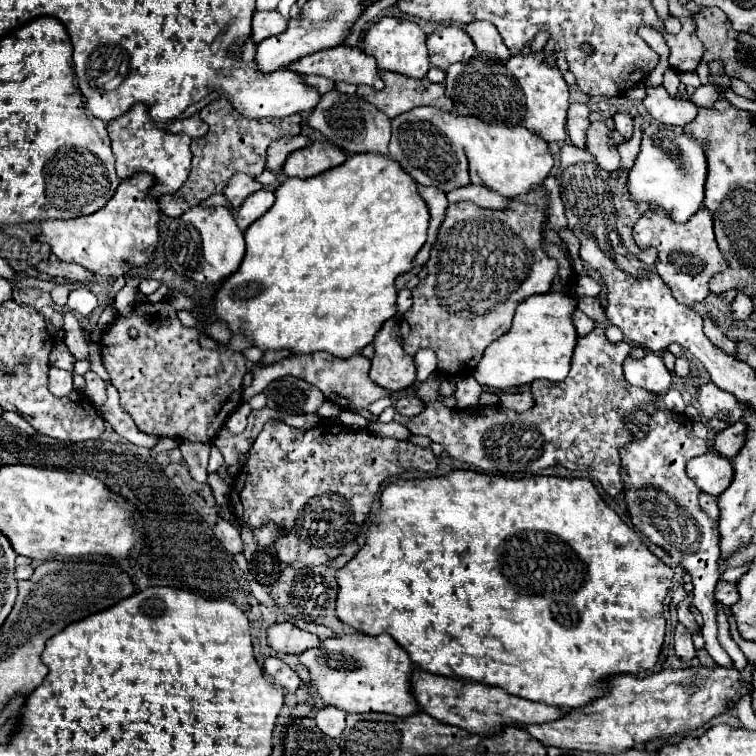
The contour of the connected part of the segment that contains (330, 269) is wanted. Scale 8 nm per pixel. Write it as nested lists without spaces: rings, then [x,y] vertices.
[[[374,152],[352,154],[346,160],[346,164],[330,168],[328,172],[324,172],[320,176],[306,178],[306,180],[286,178],[276,188],[274,206],[246,230],[246,234],[244,234],[246,236],[246,256],[244,256],[238,272],[234,272],[220,286],[220,290],[216,294],[216,302],[214,302],[214,312],[216,312],[218,318],[224,318],[228,322],[232,332],[240,332],[240,334],[252,338],[254,346],[258,346],[260,350],[290,348],[296,354],[310,354],[310,352],[324,350],[328,354],[340,356],[340,358],[348,358],[348,356],[360,352],[364,346],[372,344],[372,340],[376,338],[376,334],[380,332],[384,322],[398,314],[398,306],[396,306],[398,290],[396,290],[394,282],[396,282],[398,276],[412,270],[412,262],[426,242],[428,220],[430,220],[430,212],[428,212],[428,206],[426,206],[424,198],[418,192],[416,180],[408,172],[404,172],[404,168],[400,168],[400,164],[396,160],[392,160],[388,156],[382,156],[382,154],[374,154]]]

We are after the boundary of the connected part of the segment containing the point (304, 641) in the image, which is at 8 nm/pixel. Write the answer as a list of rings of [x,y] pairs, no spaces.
[[[282,622],[268,628],[268,644],[278,654],[300,654],[310,648],[318,648],[320,638],[296,628],[292,622]]]

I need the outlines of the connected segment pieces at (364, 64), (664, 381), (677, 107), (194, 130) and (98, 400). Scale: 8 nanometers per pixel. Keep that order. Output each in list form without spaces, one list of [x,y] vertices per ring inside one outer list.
[[[336,46],[330,50],[320,50],[308,54],[296,62],[290,62],[290,70],[300,76],[318,74],[326,76],[334,82],[350,82],[350,84],[368,84],[376,90],[382,90],[384,84],[378,76],[376,60],[366,56],[358,46]]]
[[[646,352],[644,358],[628,356],[624,360],[624,378],[632,386],[638,386],[656,394],[664,394],[672,384],[672,374],[664,366],[662,358],[652,352]]]
[[[646,86],[646,98],[642,104],[654,120],[668,126],[686,126],[698,114],[694,102],[682,102],[678,96],[670,96],[664,86]]]
[[[192,116],[192,118],[186,118],[186,120],[174,120],[174,122],[166,124],[166,130],[174,132],[174,134],[184,132],[190,138],[200,138],[208,132],[208,124],[200,116]]]
[[[92,370],[86,372],[84,378],[86,378],[86,390],[84,390],[84,394],[92,400],[92,404],[96,408],[100,408],[104,404],[104,400],[106,400],[106,384],[104,384],[104,380],[100,376],[96,376]]]

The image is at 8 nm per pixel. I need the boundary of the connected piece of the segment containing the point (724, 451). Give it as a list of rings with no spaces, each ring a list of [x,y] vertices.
[[[740,420],[738,424],[716,434],[714,450],[726,458],[734,458],[744,446],[744,442],[746,442],[746,422]]]

